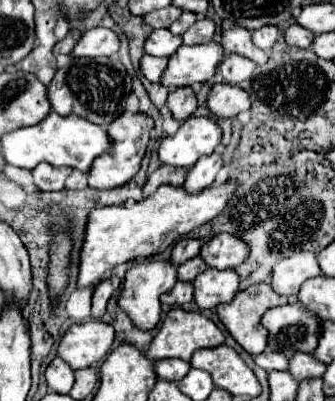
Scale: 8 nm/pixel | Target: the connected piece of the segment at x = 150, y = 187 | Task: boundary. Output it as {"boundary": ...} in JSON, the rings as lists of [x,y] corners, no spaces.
{"boundary":[[[161,165],[157,171],[149,175],[147,183],[143,185],[143,195],[153,195],[161,185],[181,187],[185,181],[185,173],[189,173],[189,169],[175,169],[171,165]]]}

